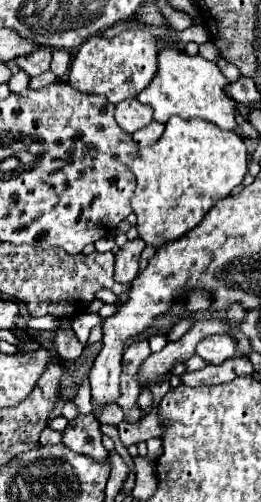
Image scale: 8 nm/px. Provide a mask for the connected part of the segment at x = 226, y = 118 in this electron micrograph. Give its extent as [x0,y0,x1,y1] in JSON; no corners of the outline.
[138,48,238,130]

